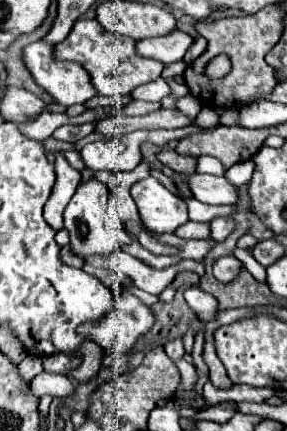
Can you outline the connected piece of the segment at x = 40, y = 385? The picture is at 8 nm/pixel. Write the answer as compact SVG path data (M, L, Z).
M42 372L42 374L38 374L30 382L30 390L38 398L42 398L44 394L52 394L52 396L60 396L60 398L74 394L72 382L64 374L54 374L54 372Z

